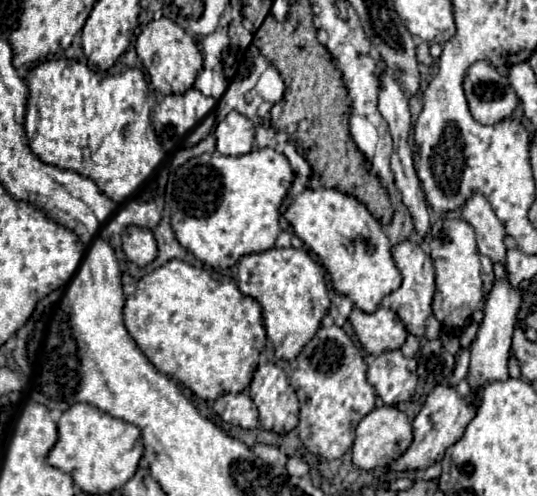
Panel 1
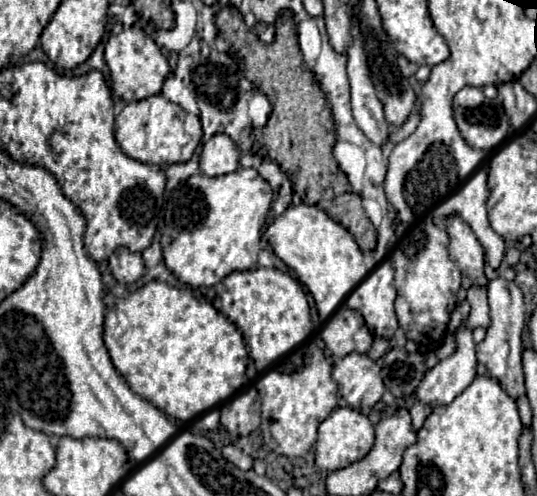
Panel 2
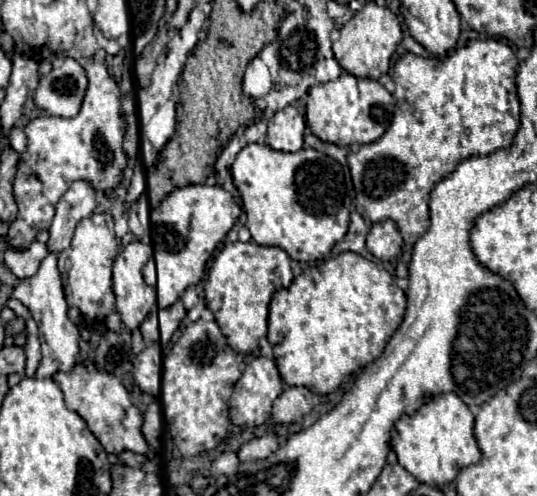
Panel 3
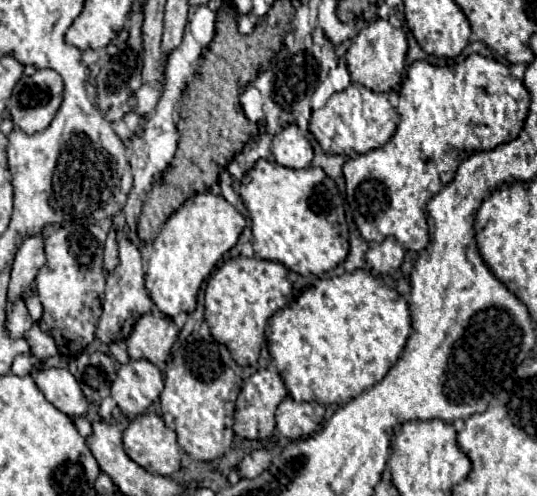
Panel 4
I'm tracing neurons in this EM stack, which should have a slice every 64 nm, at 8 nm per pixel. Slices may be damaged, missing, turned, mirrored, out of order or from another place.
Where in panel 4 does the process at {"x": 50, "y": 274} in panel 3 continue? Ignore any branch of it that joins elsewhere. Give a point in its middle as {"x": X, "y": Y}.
{"x": 59, "y": 386}

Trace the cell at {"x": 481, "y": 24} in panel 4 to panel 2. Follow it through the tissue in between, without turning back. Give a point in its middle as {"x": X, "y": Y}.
{"x": 4, "y": 8}

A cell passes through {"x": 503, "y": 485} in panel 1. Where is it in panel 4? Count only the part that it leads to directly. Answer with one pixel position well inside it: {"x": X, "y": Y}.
{"x": 37, "y": 477}

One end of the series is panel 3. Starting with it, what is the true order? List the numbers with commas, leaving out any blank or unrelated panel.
3, 1, 2, 4

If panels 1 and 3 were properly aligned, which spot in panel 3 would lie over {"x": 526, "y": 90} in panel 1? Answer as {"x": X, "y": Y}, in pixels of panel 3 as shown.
{"x": 22, "y": 87}

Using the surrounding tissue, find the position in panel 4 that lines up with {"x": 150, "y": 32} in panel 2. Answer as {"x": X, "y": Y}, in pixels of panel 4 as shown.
{"x": 361, "y": 22}

